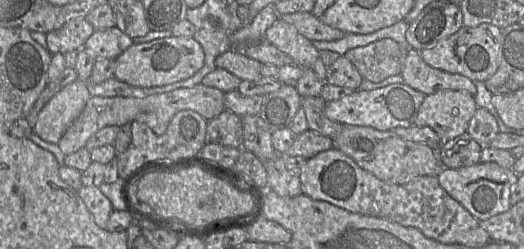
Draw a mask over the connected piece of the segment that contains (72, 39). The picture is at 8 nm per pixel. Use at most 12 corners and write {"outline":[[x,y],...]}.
{"outline":[[86,18],[46,33],[51,54],[79,51],[94,31]]}

